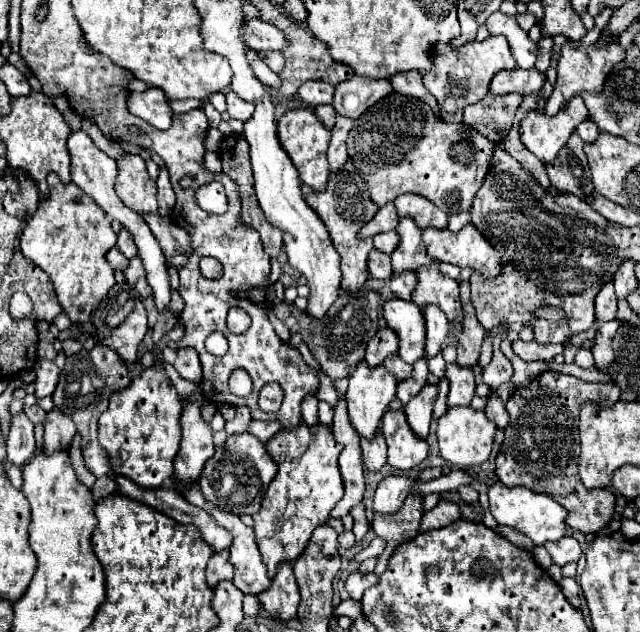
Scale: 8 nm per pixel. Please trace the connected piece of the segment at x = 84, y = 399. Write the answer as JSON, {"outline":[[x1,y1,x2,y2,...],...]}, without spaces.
{"outline":[[96,344,92,350,80,350,66,358,66,366,60,372,60,382,56,392,52,394,56,410,70,416,76,424,76,430,82,436,82,456,86,468,96,476,110,474,110,458,108,452,98,442,98,416,108,408,108,400,114,392,126,388,130,384,130,374,126,362,110,348]]}

